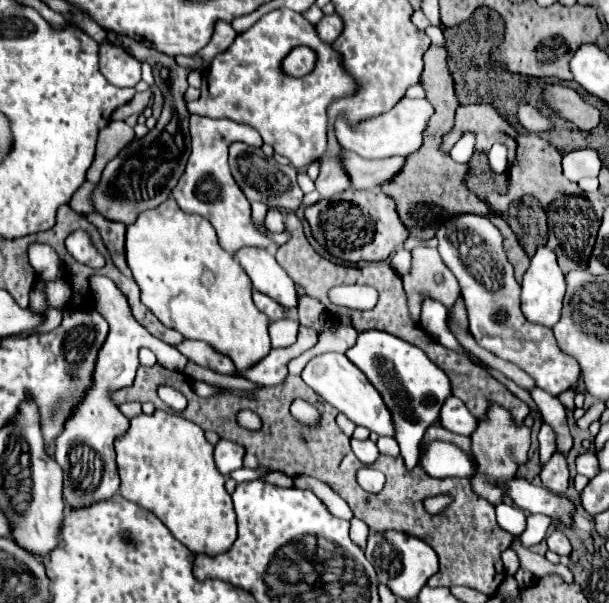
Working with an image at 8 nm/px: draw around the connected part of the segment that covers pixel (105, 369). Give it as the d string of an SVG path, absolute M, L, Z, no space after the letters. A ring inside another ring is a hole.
M94 275L89 284L97 302L96 310L107 320L110 329L108 339L96 357L92 387L88 387L84 399L80 399L80 403L72 409L70 419L64 423L64 431L54 439L54 457L64 469L64 501L70 507L88 507L100 499L110 499L120 487L114 457L114 439L128 429L130 421L124 417L116 403L110 403L110 395L122 387L132 385L138 369L138 349L148 347L156 355L157 362L172 371L184 371L188 363L180 351L140 327L128 307L128 299L124 299L122 291L118 291L112 279Z

